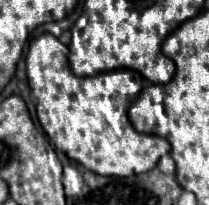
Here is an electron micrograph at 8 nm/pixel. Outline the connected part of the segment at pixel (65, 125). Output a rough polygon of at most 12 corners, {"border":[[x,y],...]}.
{"border":[[52,34],[30,42],[38,122],[100,176],[148,172],[166,138],[128,120],[136,70],[78,78]]}

